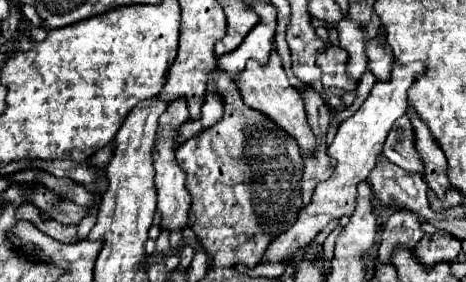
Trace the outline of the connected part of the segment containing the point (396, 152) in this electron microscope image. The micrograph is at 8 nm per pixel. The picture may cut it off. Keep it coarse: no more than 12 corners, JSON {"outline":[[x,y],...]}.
{"outline":[[407,114],[383,144],[389,162],[403,170],[425,172],[415,148],[415,130]]}

